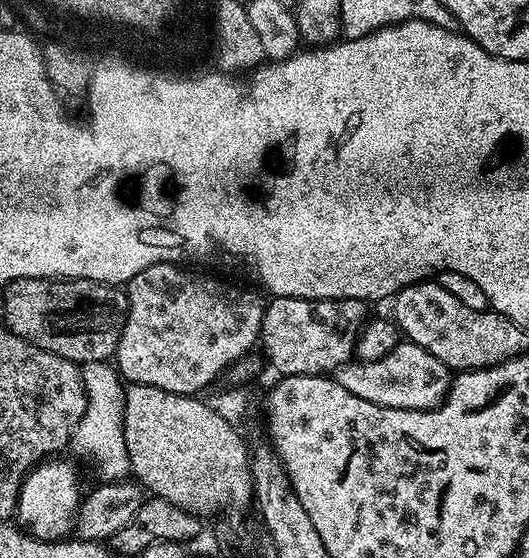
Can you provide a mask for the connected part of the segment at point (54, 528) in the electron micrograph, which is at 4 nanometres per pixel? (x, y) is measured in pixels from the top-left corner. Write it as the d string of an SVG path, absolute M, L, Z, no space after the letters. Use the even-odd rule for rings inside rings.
M64 457L49 458L47 462L39 463L37 467L32 468L20 490L20 499L16 503L18 523L33 539L63 540L73 530L74 520L80 510L82 500L80 479L76 476L75 469L60 458ZM48 467L54 474L60 475L60 479L44 479Z

